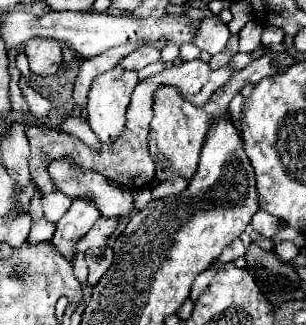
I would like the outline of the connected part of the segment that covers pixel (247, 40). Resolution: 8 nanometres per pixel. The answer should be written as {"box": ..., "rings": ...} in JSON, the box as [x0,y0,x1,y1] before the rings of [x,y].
{"box":[239,20,263,53],"rings":[[[250,20],[239,32],[239,51],[241,53],[251,53],[257,49],[261,43],[263,26],[256,20]]]}

